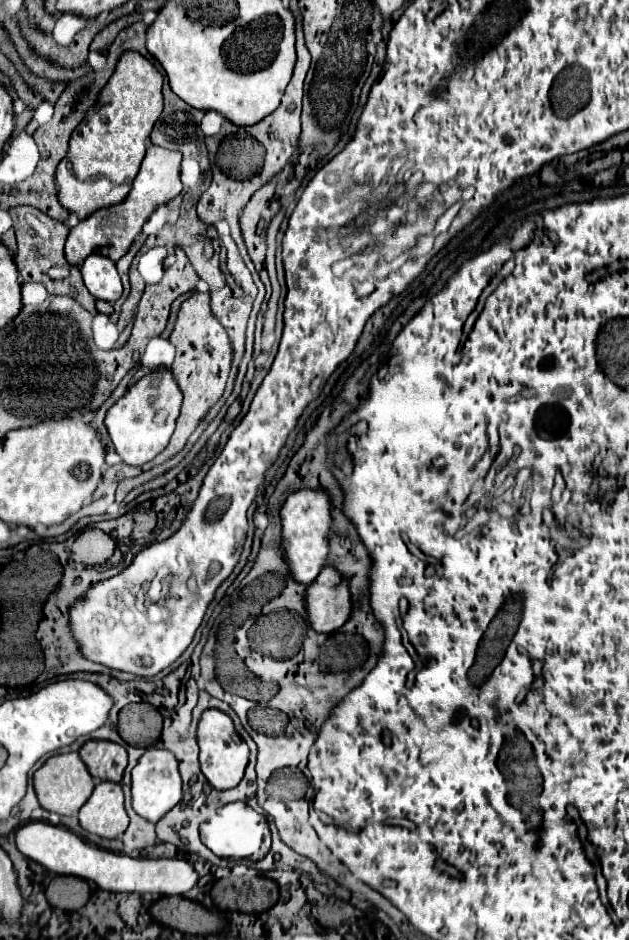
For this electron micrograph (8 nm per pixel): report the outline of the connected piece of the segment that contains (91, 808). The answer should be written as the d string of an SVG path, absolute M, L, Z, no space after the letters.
M97 782L91 798L79 810L79 824L101 838L119 838L129 824L121 784Z

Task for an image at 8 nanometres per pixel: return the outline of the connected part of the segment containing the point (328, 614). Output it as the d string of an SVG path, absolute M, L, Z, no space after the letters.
M325 566L307 588L307 610L309 622L317 632L339 630L349 620L349 584L345 584L345 578L333 566Z

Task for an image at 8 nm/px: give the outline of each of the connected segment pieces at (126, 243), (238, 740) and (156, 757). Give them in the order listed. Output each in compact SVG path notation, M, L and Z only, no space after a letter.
M149 144L147 154L141 162L141 170L139 170L127 198L117 206L109 206L109 208L101 208L101 210L93 212L89 218L81 220L69 232L67 244L65 244L67 262L79 266L93 252L107 256L113 262L117 262L121 256L125 256L129 246L133 244L135 236L141 232L143 224L155 212L155 208L161 204L167 204L169 200L173 200L175 196L181 194L183 184L179 180L179 166L181 166L181 152L173 152L173 150L165 150L165 148Z
M205 710L199 722L199 730L197 730L197 740L199 740L199 762L201 762L201 772L205 774L205 778L209 780L209 784L217 790L227 790L227 788L235 788L245 772L245 766L249 762L249 746L247 742L237 734L233 720L217 710Z
M147 748L137 766L131 772L131 792L133 792L133 810L149 822L161 820L179 800L181 800L181 776L177 770L177 760L169 750Z

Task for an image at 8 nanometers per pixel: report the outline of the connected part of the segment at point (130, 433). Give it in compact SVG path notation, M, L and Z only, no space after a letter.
M155 370L147 376L143 376L137 384L133 384L127 394L117 400L107 416L105 426L109 432L109 438L115 446L115 452L121 456L121 460L129 466L143 466L145 462L153 460L159 452L165 450L169 444L169 438L175 430L175 420L179 416L181 408L181 390L171 374L171 370Z

